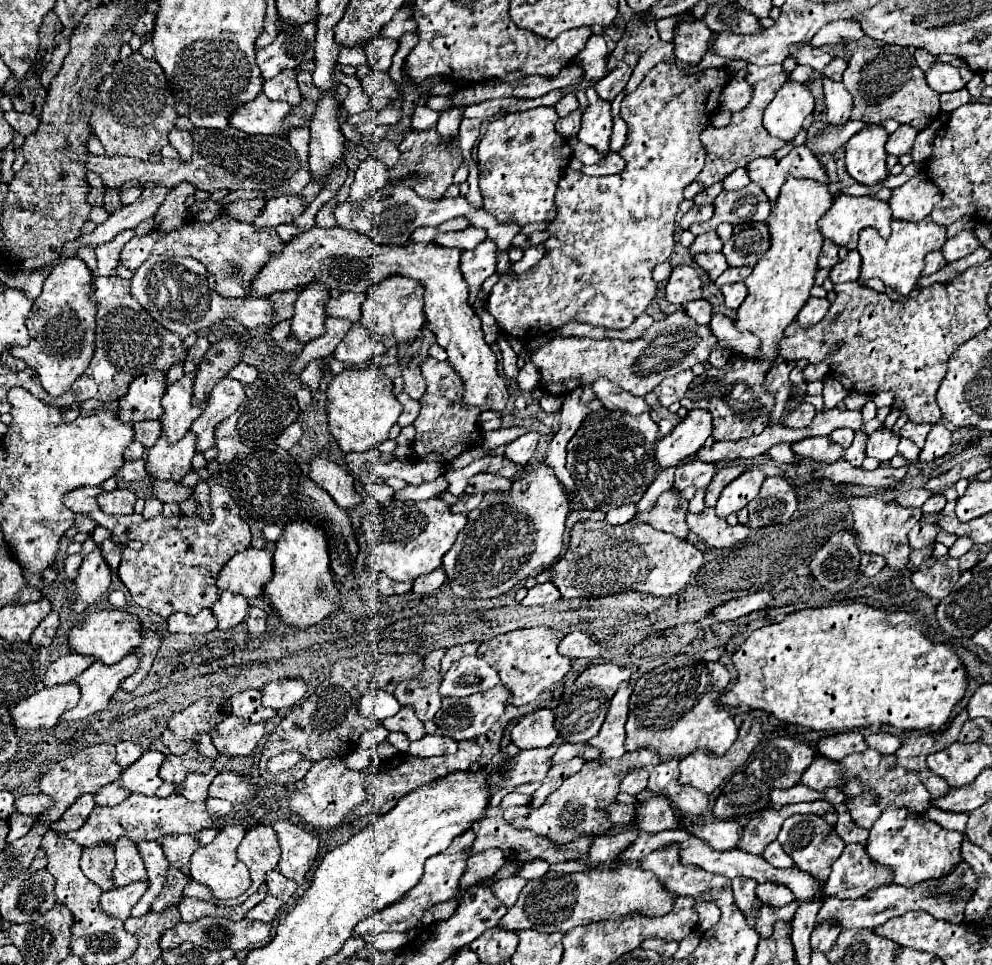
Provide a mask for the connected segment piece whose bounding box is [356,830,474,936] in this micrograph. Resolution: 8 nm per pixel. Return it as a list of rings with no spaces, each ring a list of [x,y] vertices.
[[[472,830],[462,832],[460,836],[456,836],[456,840],[452,840],[452,844],[444,852],[440,852],[436,856],[430,856],[430,860],[426,860],[426,862],[436,862],[436,864],[426,864],[422,880],[408,892],[408,896],[404,896],[402,900],[392,904],[392,908],[386,908],[384,912],[376,912],[376,916],[368,916],[368,920],[362,920],[356,926],[356,934],[358,936],[376,936],[380,932],[406,932],[406,930],[414,928],[420,922],[424,912],[428,912],[436,904],[446,902],[452,896],[456,896],[456,892],[460,888],[460,878],[462,878],[462,874],[466,870],[472,840],[474,840]]]

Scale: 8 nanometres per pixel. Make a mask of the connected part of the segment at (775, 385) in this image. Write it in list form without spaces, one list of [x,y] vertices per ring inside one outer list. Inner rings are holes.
[[[782,360],[782,362],[774,364],[772,370],[764,378],[766,392],[772,392],[774,394],[782,384],[786,384],[788,382],[788,374],[790,374],[792,368],[794,368],[794,362],[792,360]]]

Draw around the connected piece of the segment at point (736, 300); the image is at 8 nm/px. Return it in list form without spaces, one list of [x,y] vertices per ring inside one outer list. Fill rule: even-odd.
[[[738,282],[738,284],[724,284],[720,286],[722,294],[724,294],[724,300],[726,300],[726,308],[740,308],[740,304],[744,302],[746,298],[746,284],[744,282]]]

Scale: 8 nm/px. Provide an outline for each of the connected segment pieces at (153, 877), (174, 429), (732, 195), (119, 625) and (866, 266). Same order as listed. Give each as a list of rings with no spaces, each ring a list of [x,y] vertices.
[[[140,842],[136,846],[138,846],[138,852],[140,852],[144,864],[146,864],[148,884],[150,884],[146,894],[132,908],[132,916],[142,916],[142,914],[148,914],[152,910],[152,902],[158,898],[158,894],[164,888],[164,880],[166,880],[166,872],[168,872],[168,860],[166,860],[164,850],[160,848],[158,842]]]
[[[196,372],[184,374],[178,382],[170,384],[162,396],[164,416],[160,418],[164,434],[170,442],[178,442],[192,426],[192,422],[202,414],[208,404],[208,398],[194,404],[192,402],[192,386],[194,386]]]
[[[754,182],[742,190],[722,190],[714,200],[714,216],[704,224],[690,226],[694,236],[716,230],[718,224],[728,222],[732,226],[748,222],[764,222],[770,216],[770,202],[762,188]]]
[[[100,610],[100,612],[94,612],[94,614],[86,616],[78,626],[74,626],[70,630],[70,646],[78,654],[94,656],[94,658],[102,660],[104,664],[116,664],[130,650],[138,648],[138,644],[142,640],[140,626],[142,624],[140,624],[138,616],[134,616],[130,612],[122,612],[122,610]]]
[[[924,218],[918,224],[906,220],[904,222],[892,220],[892,234],[888,240],[882,238],[878,230],[864,228],[860,230],[860,240],[858,240],[858,252],[862,256],[860,280],[880,278],[886,288],[894,288],[898,294],[908,296],[920,278],[920,272],[924,268],[924,256],[930,250],[942,248],[944,242],[946,242],[946,228],[934,224],[930,218]]]

